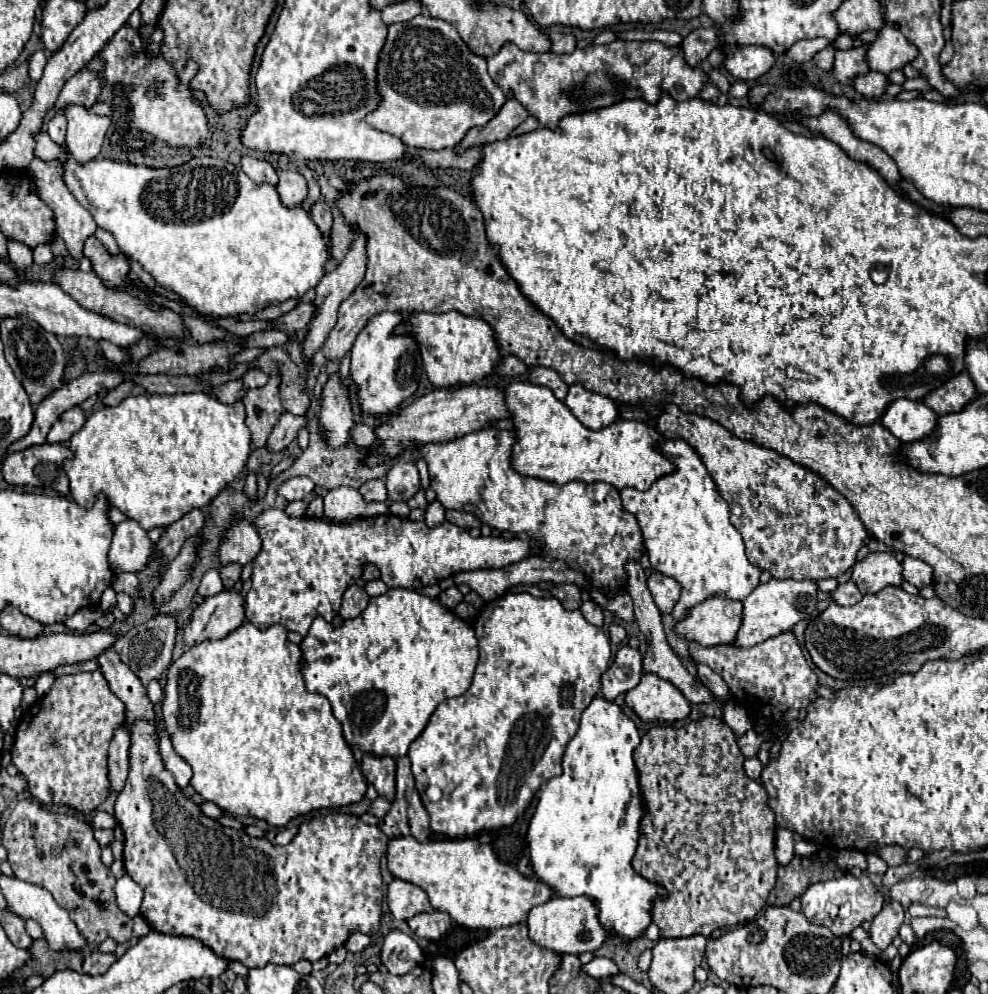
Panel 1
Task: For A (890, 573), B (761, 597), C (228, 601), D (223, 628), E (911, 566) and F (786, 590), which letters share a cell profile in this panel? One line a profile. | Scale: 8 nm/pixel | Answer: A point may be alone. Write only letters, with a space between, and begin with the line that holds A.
A
B F
C D
E

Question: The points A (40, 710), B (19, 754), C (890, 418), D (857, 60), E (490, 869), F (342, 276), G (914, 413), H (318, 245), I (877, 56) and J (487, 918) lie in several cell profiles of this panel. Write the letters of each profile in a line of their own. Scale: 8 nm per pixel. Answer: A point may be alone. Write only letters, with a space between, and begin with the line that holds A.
A B
C G
D
E J
F
H
I

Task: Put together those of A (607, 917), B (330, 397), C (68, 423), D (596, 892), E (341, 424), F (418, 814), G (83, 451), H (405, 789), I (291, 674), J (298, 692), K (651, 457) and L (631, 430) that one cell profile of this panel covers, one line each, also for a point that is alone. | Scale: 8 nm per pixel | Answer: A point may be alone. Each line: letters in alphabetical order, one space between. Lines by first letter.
A D
B E
C
F H
G
I J
K L

